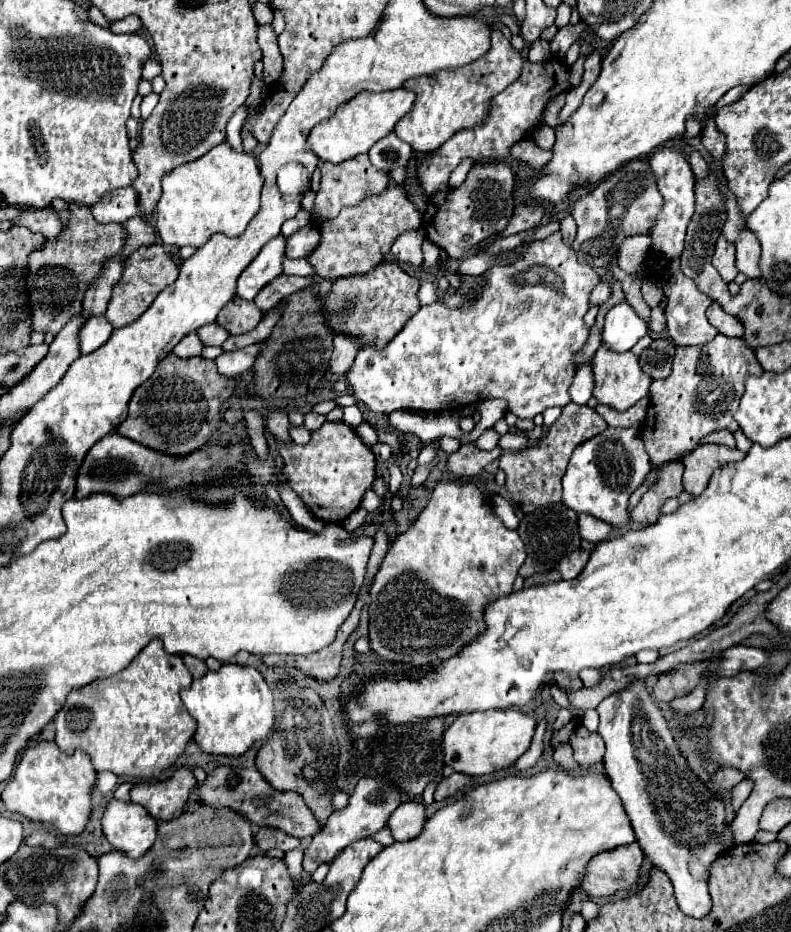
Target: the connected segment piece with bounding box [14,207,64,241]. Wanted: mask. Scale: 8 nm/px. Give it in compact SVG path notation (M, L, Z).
M46 207L40 211L20 209L20 217L18 217L18 221L14 221L14 225L24 225L24 227L32 229L34 233L44 235L50 241L56 239L64 229L62 219L58 217L58 213L52 207Z

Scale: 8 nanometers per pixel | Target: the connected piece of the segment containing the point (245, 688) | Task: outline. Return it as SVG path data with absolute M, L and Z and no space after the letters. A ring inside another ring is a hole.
M226 663L218 671L208 671L182 691L182 701L198 723L194 741L208 755L238 757L246 753L252 743L268 737L276 721L270 687L254 667L246 665Z

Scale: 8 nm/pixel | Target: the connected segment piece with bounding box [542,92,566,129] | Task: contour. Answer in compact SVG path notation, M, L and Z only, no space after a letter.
M563 92L553 98L548 104L542 122L553 129L555 129L560 122L558 120L558 113L565 104L566 92Z

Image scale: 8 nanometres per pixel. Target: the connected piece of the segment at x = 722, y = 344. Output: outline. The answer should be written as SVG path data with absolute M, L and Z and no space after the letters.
M716 335L714 341L700 347L678 347L672 375L650 385L650 407L642 427L642 441L651 463L660 465L676 459L680 453L696 449L708 433L728 429L738 431L734 413L744 393L744 381L750 375L762 375L754 351L742 341Z

